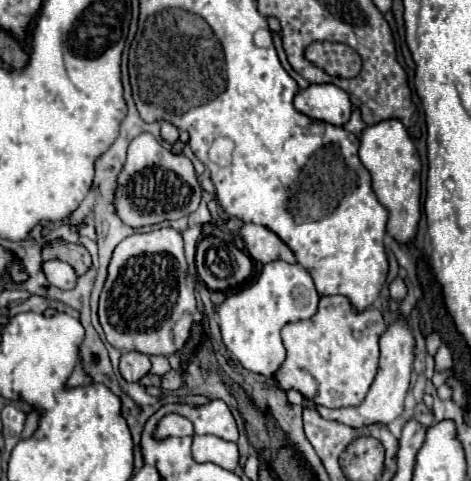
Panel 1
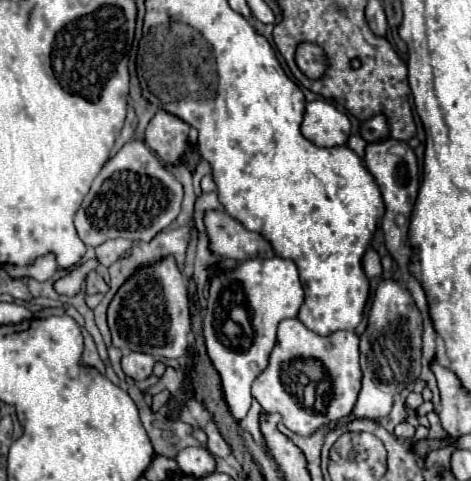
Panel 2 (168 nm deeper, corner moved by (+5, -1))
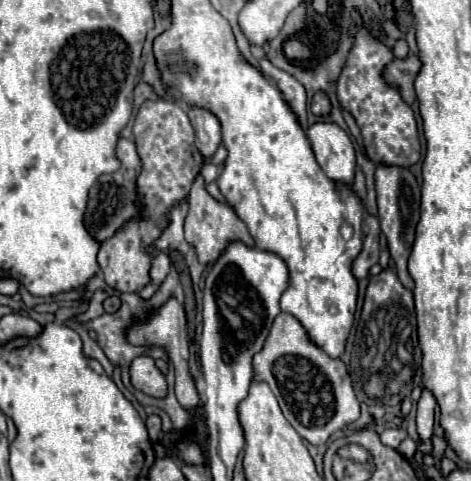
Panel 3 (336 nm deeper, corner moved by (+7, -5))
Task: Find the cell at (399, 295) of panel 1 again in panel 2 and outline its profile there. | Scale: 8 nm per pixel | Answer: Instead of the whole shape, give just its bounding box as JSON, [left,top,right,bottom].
[363,249,381,277]

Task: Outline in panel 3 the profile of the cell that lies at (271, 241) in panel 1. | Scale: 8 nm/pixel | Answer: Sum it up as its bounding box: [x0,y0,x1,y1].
[185,175,253,265]

